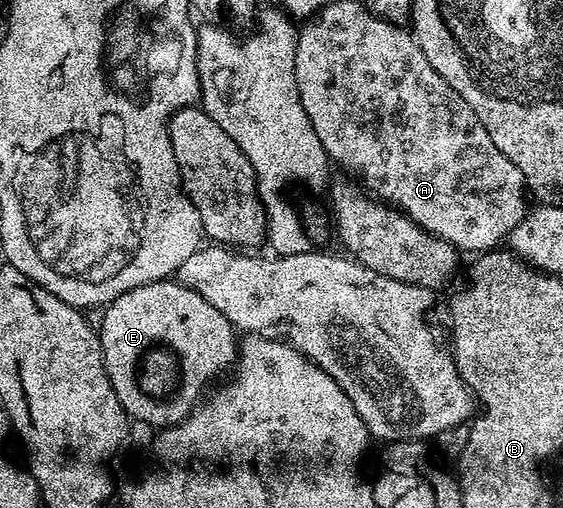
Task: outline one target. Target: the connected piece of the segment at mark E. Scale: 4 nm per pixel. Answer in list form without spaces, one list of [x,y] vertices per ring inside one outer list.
[[[176,280],[148,282],[120,294],[115,301],[105,306],[99,337],[101,339],[101,355],[105,361],[105,371],[115,388],[115,396],[119,396],[119,404],[125,409],[125,413],[129,415],[130,419],[137,421],[138,418],[139,421],[146,422],[149,426],[157,426],[156,428],[174,426],[177,422],[182,422],[193,411],[194,406],[198,405],[202,395],[206,393],[205,385],[216,374],[223,373],[222,375],[224,375],[236,363],[239,345],[238,331],[229,323],[227,316],[223,316],[223,312],[219,312],[219,308],[215,308],[215,304],[207,304],[207,300],[203,300],[203,296],[199,296],[197,290],[187,288],[182,282]]]

